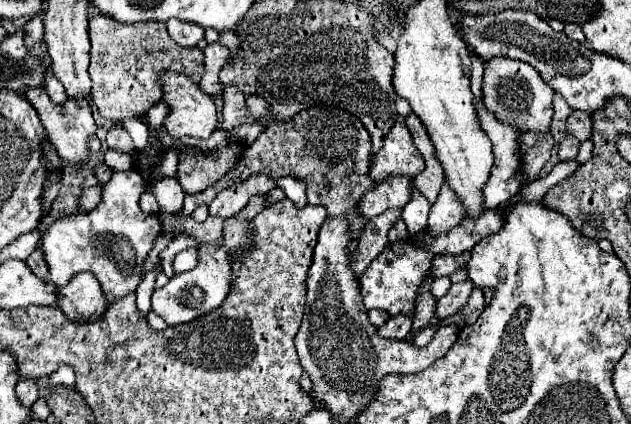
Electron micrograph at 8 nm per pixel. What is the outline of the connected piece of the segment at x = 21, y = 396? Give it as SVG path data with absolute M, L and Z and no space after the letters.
M22 378L22 380L16 384L16 396L18 396L18 400L20 400L22 406L30 408L30 406L38 400L38 396L40 396L38 386L36 386L36 380L32 380L32 378Z

